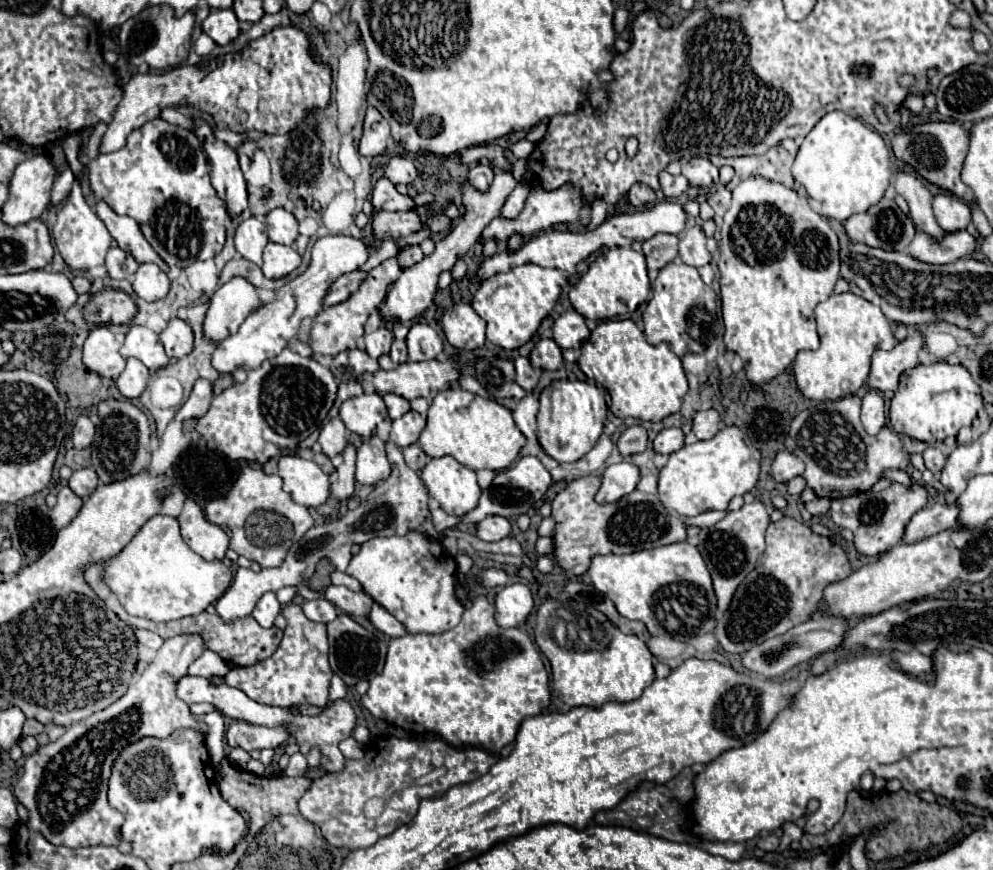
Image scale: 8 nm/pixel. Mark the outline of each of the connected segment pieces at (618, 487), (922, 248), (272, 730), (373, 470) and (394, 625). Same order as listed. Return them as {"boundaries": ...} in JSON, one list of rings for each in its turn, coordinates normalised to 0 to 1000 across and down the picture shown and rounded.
{"boundaries":[[[[630,530],[610,537],[610,541],[606,544],[606,557],[598,571],[600,578],[618,578],[626,574],[640,560],[642,551],[645,541]]],[[[928,266],[922,268],[918,279],[914,282],[914,291],[937,305],[953,305],[969,295],[977,295],[983,289],[983,275],[975,266],[963,266],[951,270],[949,277],[943,277]]],[[[236,829],[228,840],[230,856],[244,859],[248,863],[278,861],[280,856],[288,854],[290,847],[292,840],[286,836],[264,836],[264,833],[252,833],[248,829]]],[[[375,502],[361,514],[359,530],[359,553],[365,557],[377,557],[387,553],[393,546],[393,532],[389,528],[387,507],[383,502]]],[[[381,693],[375,695],[371,709],[373,709],[375,718],[377,718],[381,725],[385,725],[387,730],[391,730],[391,732],[405,732],[405,730],[409,730],[407,718],[405,718],[403,714],[399,714],[399,709],[395,709],[395,707],[393,707],[387,698],[383,698]]]]}

